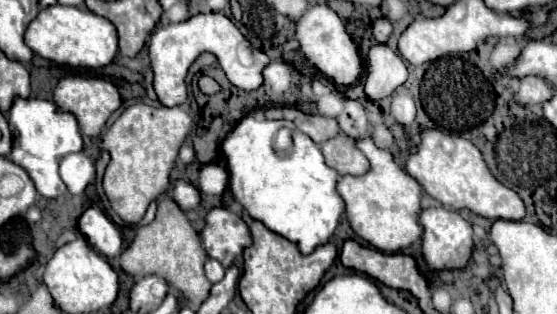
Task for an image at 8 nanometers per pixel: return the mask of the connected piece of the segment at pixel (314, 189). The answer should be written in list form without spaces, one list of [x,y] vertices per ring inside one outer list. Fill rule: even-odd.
[[[246,115],[224,139],[220,151],[226,161],[228,187],[250,217],[264,221],[268,229],[292,241],[304,255],[328,243],[344,211],[344,201],[336,191],[338,173],[328,169],[320,147],[308,135],[286,121]],[[280,127],[292,129],[292,147],[284,153],[274,149],[274,137]]]

